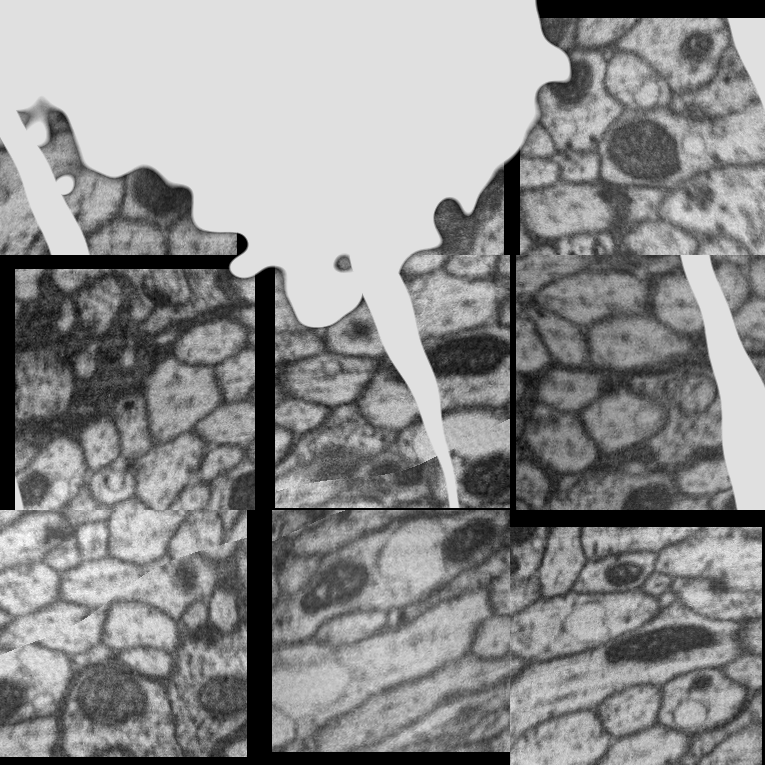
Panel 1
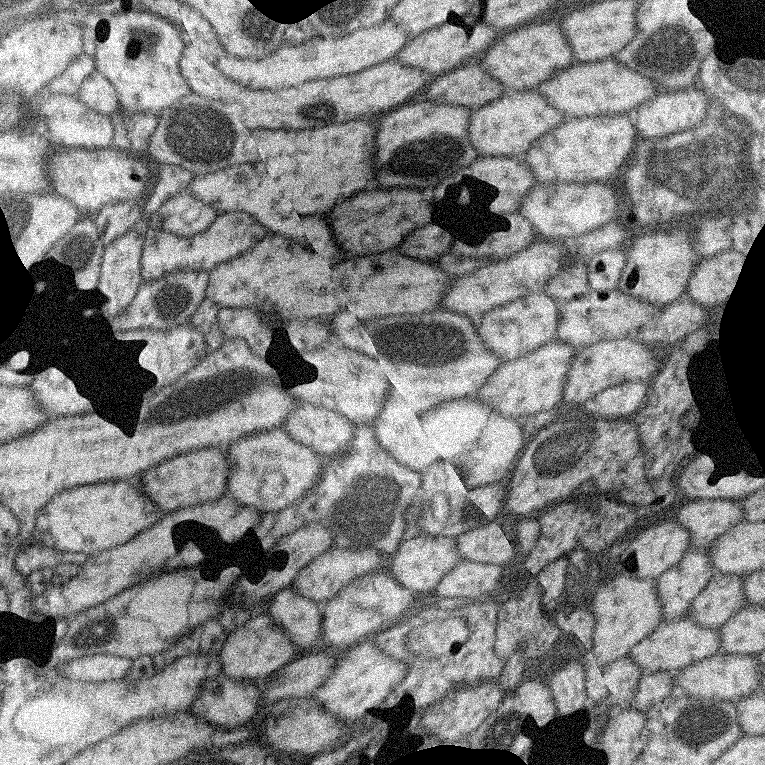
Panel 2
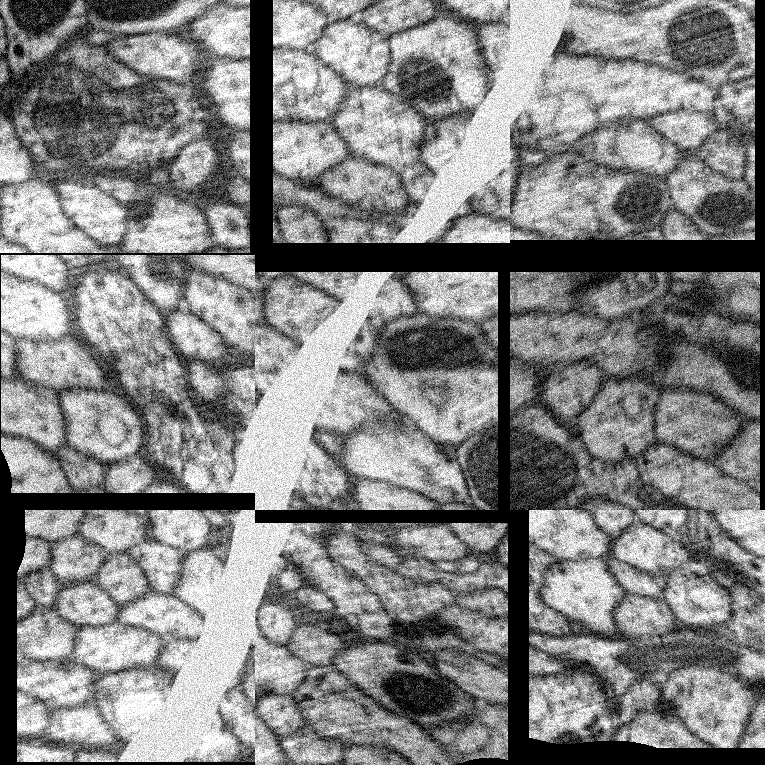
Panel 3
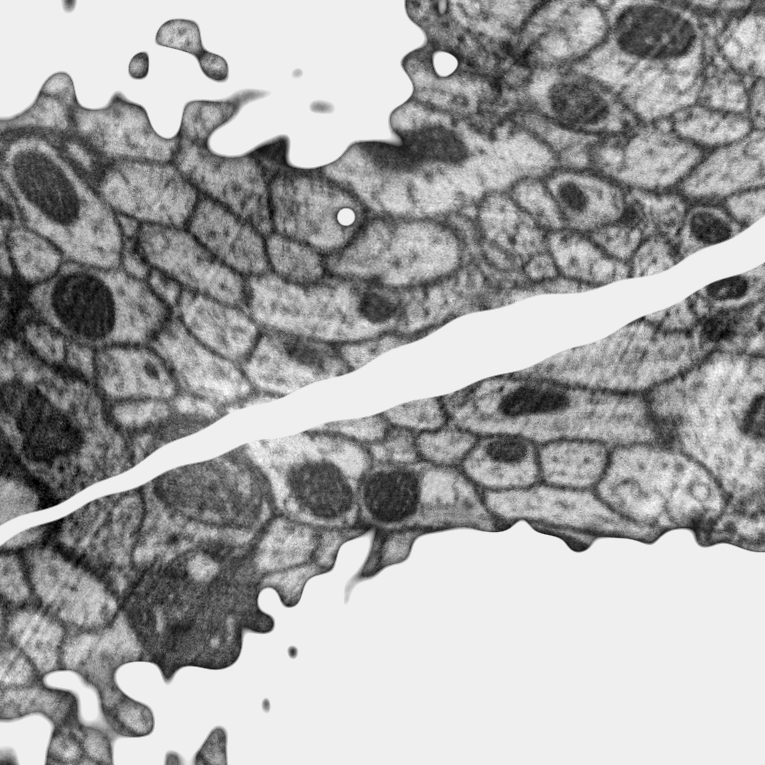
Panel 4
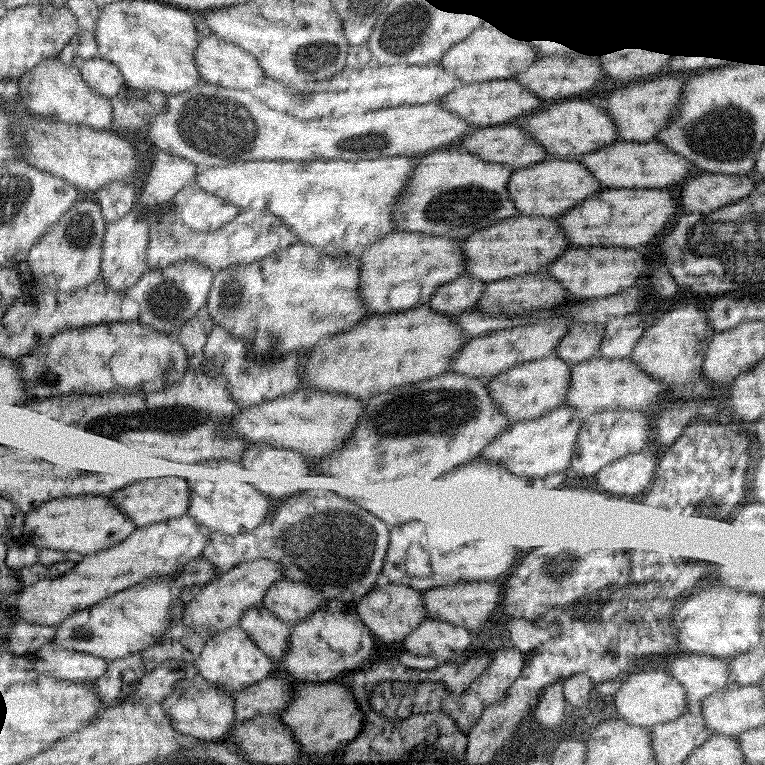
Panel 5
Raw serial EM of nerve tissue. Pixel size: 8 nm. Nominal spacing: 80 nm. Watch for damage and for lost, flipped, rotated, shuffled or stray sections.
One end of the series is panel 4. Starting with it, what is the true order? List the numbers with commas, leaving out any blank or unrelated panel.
4, 1, 2, 5, 3

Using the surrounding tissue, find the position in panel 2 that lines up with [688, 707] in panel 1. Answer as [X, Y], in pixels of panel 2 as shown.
[271, 477]

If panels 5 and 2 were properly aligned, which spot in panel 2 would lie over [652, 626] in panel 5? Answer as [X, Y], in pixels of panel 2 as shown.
[648, 486]

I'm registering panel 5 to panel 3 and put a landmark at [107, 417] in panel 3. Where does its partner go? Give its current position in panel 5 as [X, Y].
[706, 610]

